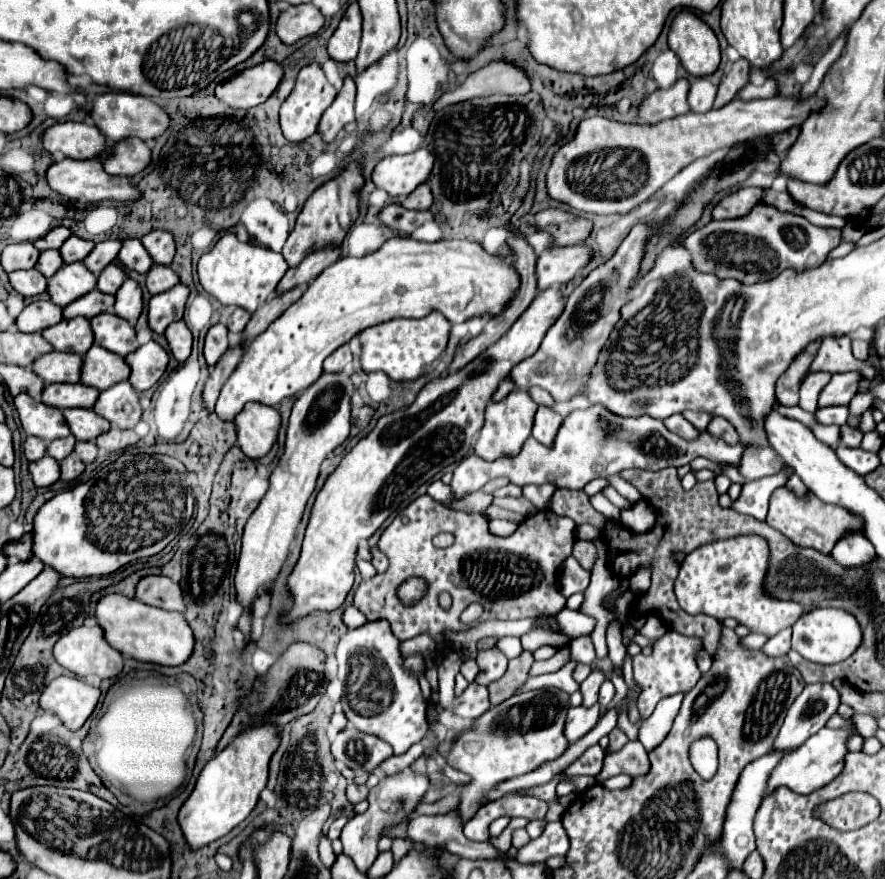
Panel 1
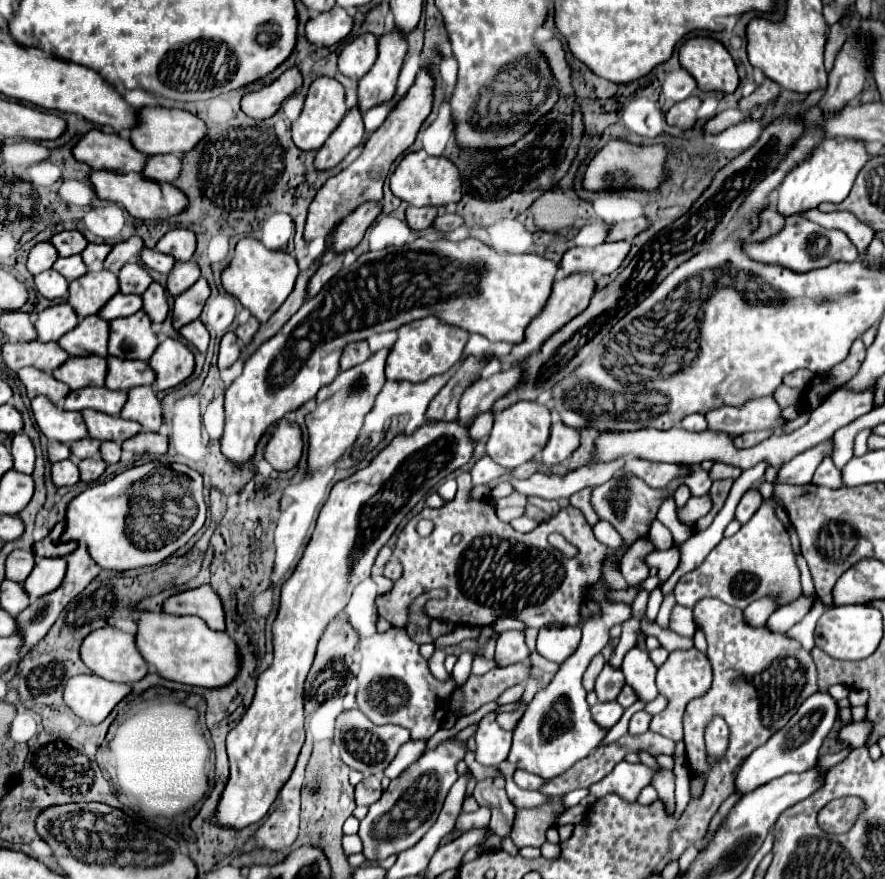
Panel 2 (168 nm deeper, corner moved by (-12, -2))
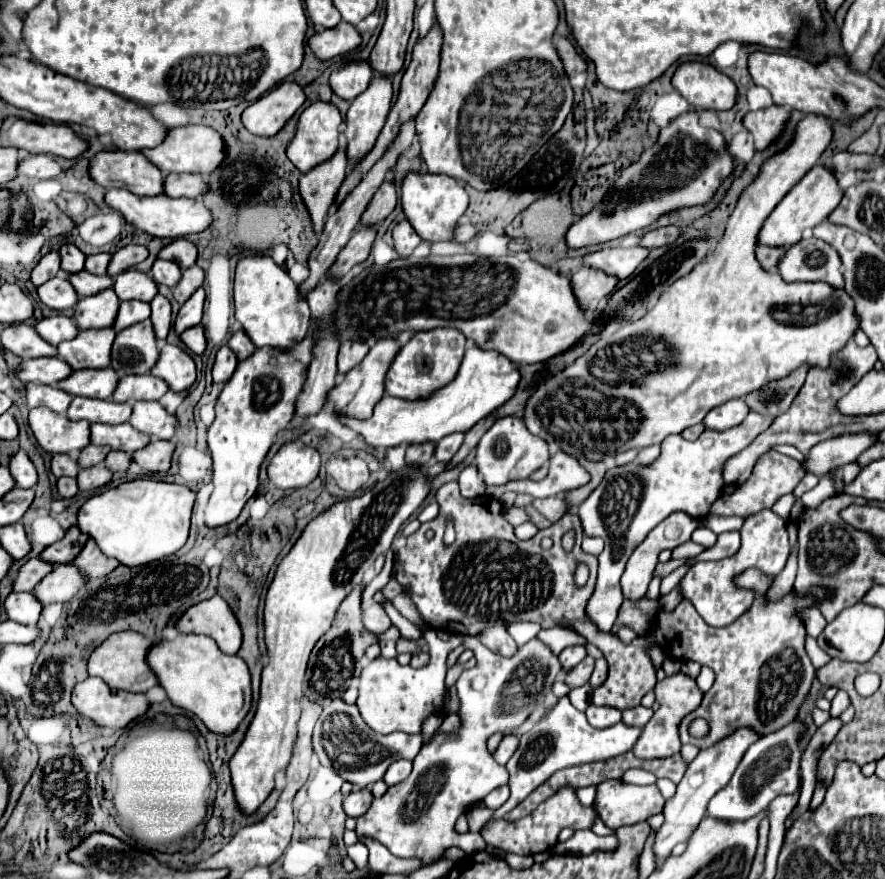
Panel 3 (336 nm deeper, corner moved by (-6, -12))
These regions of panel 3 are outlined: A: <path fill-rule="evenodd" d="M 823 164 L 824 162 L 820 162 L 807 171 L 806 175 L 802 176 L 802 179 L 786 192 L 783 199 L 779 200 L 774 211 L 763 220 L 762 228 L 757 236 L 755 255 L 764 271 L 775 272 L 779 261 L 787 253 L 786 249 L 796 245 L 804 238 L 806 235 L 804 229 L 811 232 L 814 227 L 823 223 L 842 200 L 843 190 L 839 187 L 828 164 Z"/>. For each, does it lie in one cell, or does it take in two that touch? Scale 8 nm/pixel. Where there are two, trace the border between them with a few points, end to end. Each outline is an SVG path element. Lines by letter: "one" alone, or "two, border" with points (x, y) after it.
A: two, border (757, 246), (783, 246), (786, 248)

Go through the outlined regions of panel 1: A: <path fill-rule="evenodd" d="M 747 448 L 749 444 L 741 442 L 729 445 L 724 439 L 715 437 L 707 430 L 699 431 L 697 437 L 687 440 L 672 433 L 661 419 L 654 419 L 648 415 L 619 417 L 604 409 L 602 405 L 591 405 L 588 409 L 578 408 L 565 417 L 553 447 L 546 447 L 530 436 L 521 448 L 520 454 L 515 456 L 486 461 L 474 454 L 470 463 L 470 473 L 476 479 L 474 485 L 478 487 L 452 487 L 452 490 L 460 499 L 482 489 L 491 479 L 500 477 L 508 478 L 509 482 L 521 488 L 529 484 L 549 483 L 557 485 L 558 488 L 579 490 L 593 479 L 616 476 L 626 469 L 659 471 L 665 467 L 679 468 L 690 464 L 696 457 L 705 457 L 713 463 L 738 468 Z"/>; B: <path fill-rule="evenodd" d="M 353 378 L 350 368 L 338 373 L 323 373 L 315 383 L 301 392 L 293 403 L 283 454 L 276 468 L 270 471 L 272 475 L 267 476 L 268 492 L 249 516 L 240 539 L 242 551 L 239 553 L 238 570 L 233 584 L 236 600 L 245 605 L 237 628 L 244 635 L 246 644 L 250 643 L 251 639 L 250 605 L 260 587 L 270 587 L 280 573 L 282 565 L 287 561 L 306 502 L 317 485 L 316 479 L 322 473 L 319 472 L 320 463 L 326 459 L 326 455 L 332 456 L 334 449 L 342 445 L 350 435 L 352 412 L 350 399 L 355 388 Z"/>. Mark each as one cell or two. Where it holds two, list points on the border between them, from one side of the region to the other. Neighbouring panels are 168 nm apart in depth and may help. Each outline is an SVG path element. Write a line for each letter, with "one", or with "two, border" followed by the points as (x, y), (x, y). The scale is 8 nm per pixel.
A: one
B: one

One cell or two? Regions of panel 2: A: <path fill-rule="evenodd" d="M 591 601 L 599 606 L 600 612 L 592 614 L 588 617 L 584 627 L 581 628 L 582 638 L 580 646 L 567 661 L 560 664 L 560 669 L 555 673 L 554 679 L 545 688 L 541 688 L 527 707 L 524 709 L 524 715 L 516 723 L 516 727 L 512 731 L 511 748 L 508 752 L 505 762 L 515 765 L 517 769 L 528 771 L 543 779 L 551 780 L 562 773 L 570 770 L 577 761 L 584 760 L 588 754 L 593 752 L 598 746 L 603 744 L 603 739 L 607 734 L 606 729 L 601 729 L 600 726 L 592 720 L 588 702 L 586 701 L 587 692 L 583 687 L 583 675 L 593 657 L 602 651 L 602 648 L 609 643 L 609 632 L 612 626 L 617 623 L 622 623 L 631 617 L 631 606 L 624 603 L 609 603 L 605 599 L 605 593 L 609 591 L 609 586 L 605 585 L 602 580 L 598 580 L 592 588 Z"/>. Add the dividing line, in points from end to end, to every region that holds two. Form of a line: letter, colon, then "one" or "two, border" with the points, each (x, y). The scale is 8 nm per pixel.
A: one

